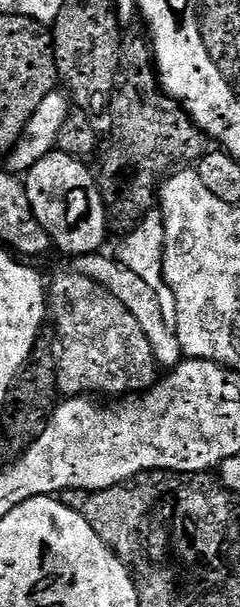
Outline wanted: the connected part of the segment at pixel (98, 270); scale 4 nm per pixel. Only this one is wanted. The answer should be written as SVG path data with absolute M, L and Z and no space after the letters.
M103 251L77 255L72 260L73 264L70 264L71 271L78 272L82 276L89 276L91 280L106 286L117 294L121 302L135 314L142 330L150 338L157 365L164 370L176 368L184 359L183 341L179 335L176 335L175 325L170 323L165 316L166 306L157 292L158 288L149 280L136 274L134 270L125 267L120 260L104 255Z

